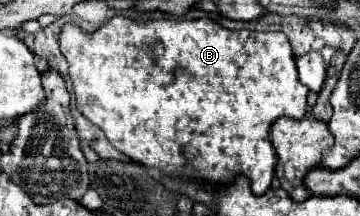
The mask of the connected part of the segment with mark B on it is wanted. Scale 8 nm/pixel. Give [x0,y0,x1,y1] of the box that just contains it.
[61,16,309,194]

